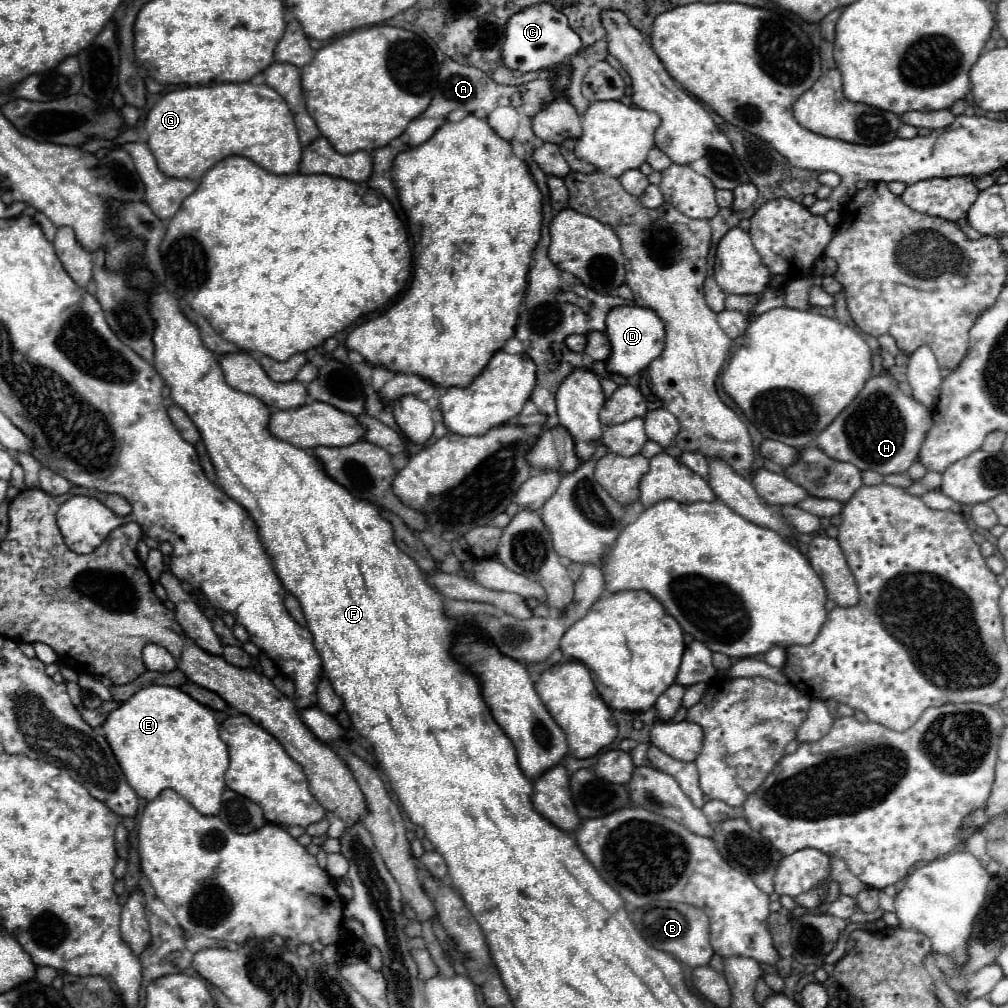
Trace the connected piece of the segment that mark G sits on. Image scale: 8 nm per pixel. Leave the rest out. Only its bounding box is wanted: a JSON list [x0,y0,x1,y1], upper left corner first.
[144,84,302,180]

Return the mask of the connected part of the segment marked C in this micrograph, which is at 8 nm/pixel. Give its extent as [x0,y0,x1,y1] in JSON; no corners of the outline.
[500,2,582,92]

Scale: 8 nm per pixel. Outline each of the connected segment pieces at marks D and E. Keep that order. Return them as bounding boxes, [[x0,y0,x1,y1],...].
[[606,306,664,376],[104,686,228,814]]

